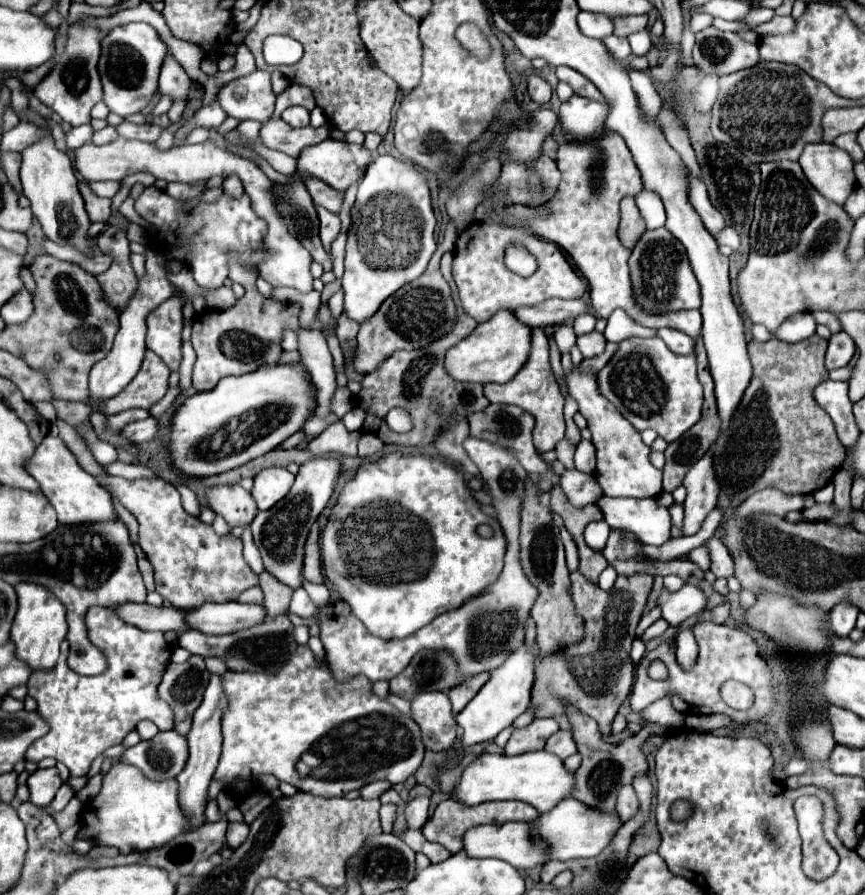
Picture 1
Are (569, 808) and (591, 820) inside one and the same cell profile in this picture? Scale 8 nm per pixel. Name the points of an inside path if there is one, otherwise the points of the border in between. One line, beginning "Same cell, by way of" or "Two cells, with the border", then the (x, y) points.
Same cell, by way of (577, 820)

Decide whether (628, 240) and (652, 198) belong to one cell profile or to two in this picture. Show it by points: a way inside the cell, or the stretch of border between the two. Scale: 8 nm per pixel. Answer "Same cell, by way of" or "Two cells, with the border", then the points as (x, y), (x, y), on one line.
Two cells, with the border (635, 198), (636, 205), (638, 206), (638, 209), (640, 210), (642, 217), (644, 218), (647, 230)

